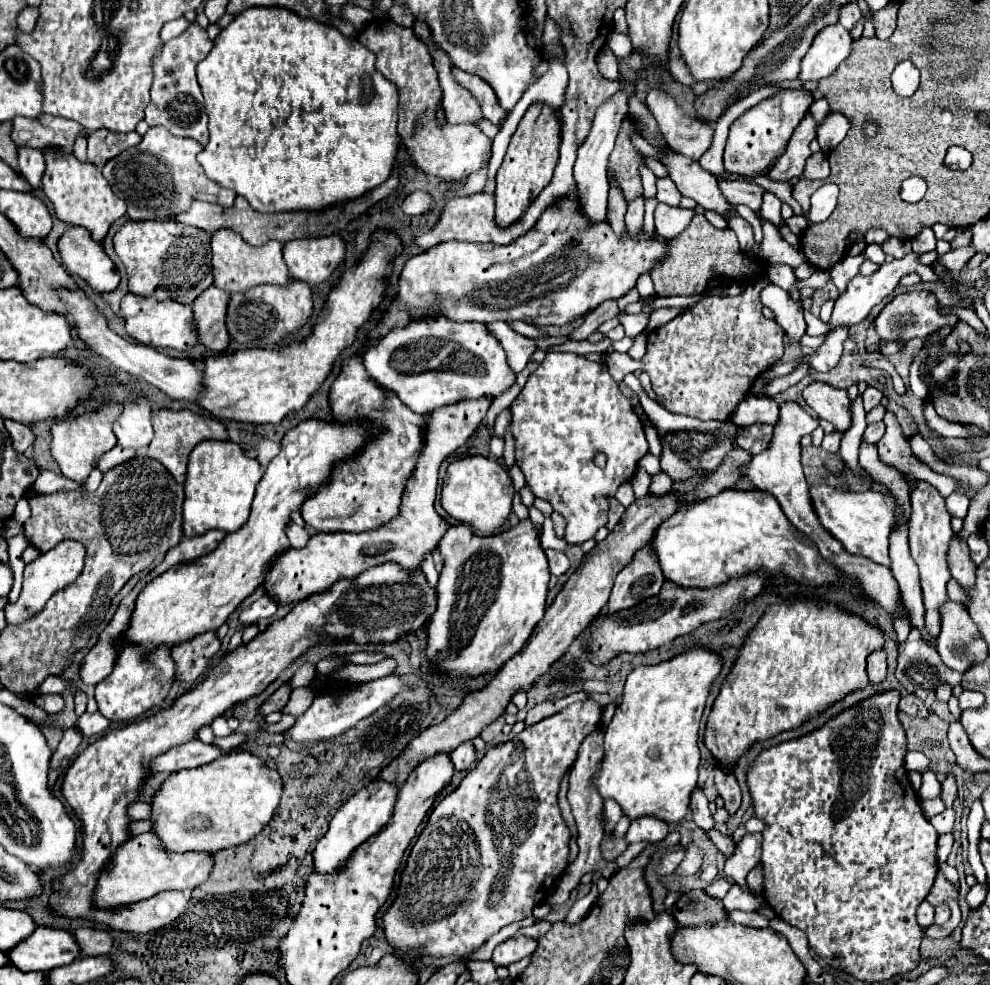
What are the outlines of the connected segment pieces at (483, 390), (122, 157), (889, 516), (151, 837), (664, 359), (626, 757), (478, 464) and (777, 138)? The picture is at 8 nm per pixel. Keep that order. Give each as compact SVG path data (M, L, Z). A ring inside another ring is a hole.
M443 314L411 320L403 328L391 328L365 350L363 366L373 382L393 392L417 414L427 414L461 400L493 400L515 384L515 372L507 364L505 350L487 324L459 324Z
M149 128L149 132L143 136L141 144L125 150L117 158L109 160L103 166L103 176L111 182L113 192L127 200L127 214L131 220L167 220L175 214L181 214L189 208L189 202L193 198L215 202L221 206L231 206L235 200L235 192L219 186L217 182L209 180L205 172L201 170L201 164L197 162L197 154L203 148L189 138L177 138L169 134L165 128ZM141 156L151 156L157 160L157 168L145 170L139 164ZM157 178L157 184L153 184Z
M811 486L811 500L821 524L843 544L849 554L865 556L877 564L891 566L889 536L897 526L907 526L901 504L893 494L883 492L841 492L831 486Z
M145 832L133 836L125 846L119 846L117 854L101 872L93 898L97 900L97 906L109 908L147 900L163 890L193 890L209 878L213 864L211 852L173 852L165 848L155 832Z
M767 274L749 282L739 296L699 300L693 310L649 332L647 352L641 360L631 360L627 353L608 353L605 364L612 378L619 383L627 374L645 370L651 376L657 402L665 410L701 420L729 420L739 402L747 398L755 378L783 356L784 330L761 314L763 306L757 294L765 284L769 284Z
M691 648L669 662L661 662L657 666L639 666L627 676L623 702L617 706L615 716L605 730L605 756L599 764L599 770L593 774L593 786L603 798L613 798L621 806L623 816L629 820L653 816L667 824L675 824L685 818L691 792L697 786L699 722L709 686L719 674L721 666L723 662L715 652L705 648Z
M463 456L455 458L449 464L441 488L441 506L451 518L467 522L485 534L491 534L511 514L511 498L513 498L513 482L507 470L499 466L495 458Z
M781 90L779 94L759 102L757 106L741 114L729 128L729 138L723 154L725 170L743 176L765 174L769 166L773 166L773 162L783 154L793 130L807 114L811 102L813 98L807 90Z

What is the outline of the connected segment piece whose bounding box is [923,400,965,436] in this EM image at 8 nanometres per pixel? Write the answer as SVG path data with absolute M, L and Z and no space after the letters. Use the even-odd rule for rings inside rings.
M923 402L923 416L925 416L925 424L929 426L931 432L939 434L939 436L965 436L963 426L957 426L945 418L941 418L931 402Z

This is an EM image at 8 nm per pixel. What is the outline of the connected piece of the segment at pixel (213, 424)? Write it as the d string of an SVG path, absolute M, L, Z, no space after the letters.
M169 408L157 410L153 414L153 430L155 430L155 436L147 448L147 456L161 462L177 482L185 480L187 456L195 448L197 442L201 442L201 440L227 440L229 438L221 420L217 420L213 416L201 416L201 414L195 414L191 410L179 410L179 412L169 410Z

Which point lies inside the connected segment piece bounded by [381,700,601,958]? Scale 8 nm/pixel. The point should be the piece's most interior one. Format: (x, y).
(489, 853)

